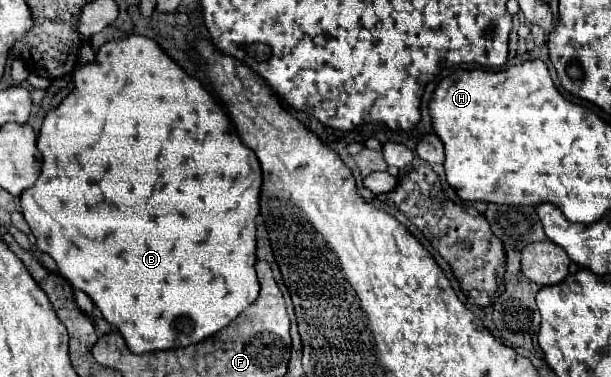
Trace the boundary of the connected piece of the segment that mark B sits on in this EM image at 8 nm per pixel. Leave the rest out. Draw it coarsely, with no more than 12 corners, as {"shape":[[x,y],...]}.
{"shape":[[146,36],[44,116],[36,246],[134,354],[260,292],[262,170]]}

